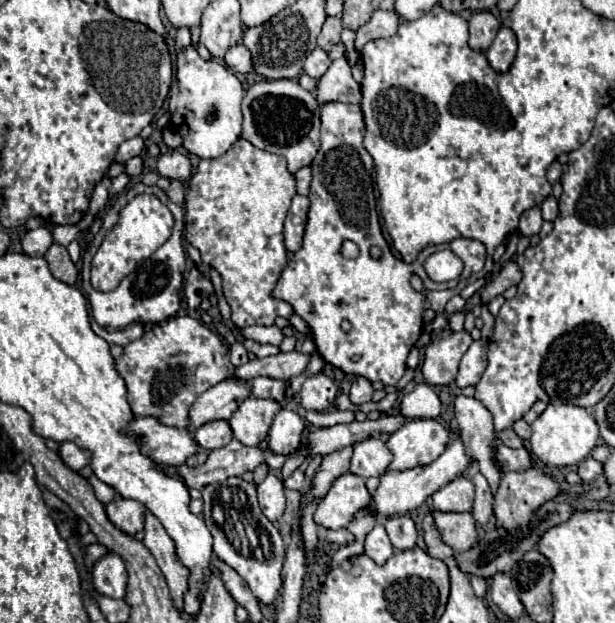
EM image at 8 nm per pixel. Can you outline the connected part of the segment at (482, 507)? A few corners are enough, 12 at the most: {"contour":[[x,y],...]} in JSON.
{"contour":[[482,474],[472,478],[476,498],[472,516],[478,528],[492,516],[494,496]]}

